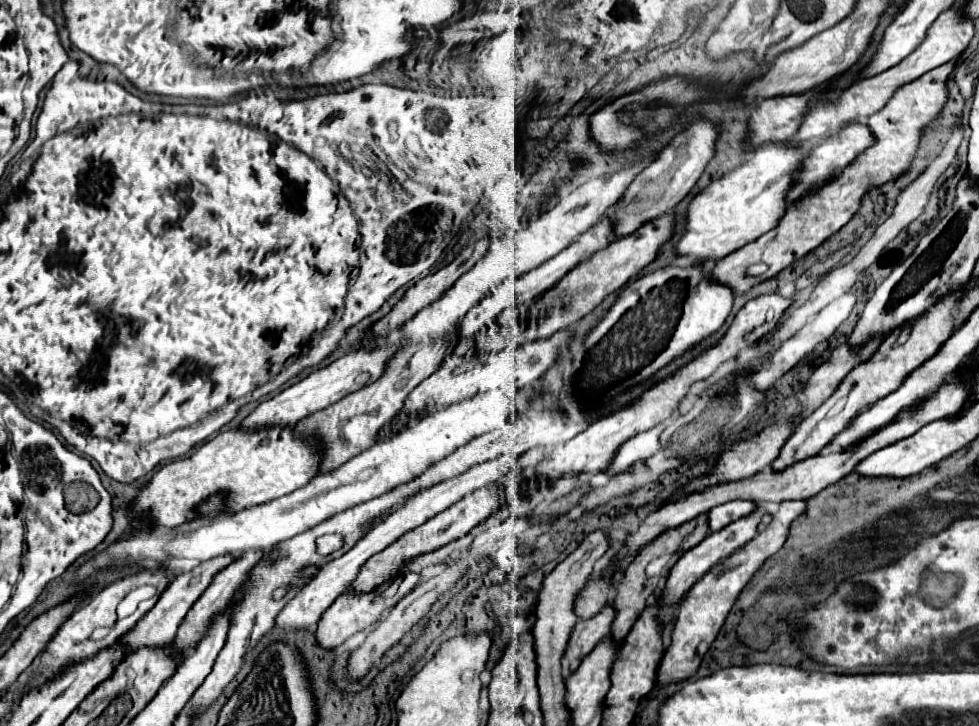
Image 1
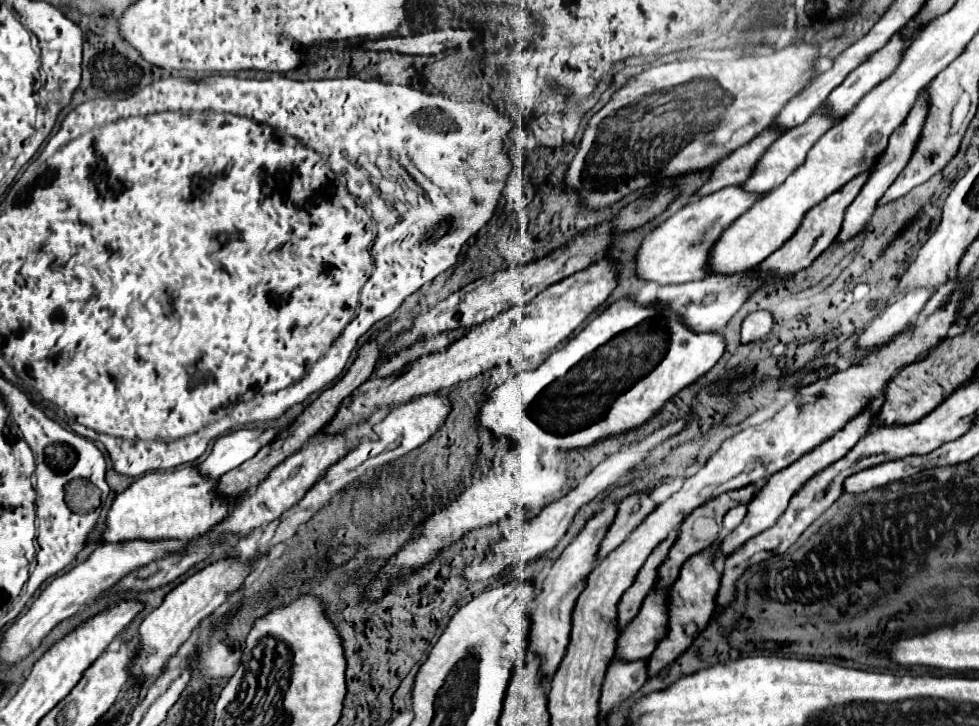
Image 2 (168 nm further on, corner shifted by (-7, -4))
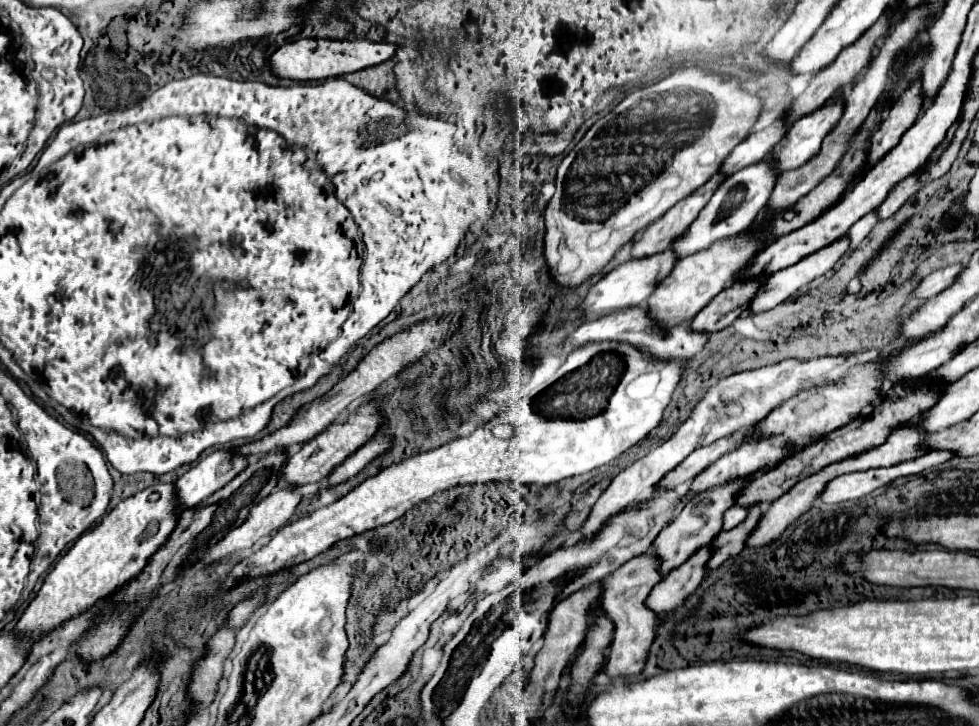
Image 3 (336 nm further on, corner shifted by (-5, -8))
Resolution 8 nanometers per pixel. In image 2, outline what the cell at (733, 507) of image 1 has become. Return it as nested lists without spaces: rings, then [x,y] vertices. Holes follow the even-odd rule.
[[[738,505],[738,507],[730,509],[730,511],[724,515],[724,531],[730,533],[732,529],[736,529],[736,527],[742,523],[744,515],[746,515],[746,505]]]

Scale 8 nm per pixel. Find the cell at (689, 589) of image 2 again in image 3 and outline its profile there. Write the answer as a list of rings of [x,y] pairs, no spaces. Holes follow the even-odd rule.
[[[754,505],[748,509],[748,517],[736,529],[722,531],[718,533],[718,537],[714,537],[714,557],[710,557],[710,561],[706,563],[708,571],[718,569],[724,561],[728,561],[730,557],[736,557],[744,549],[744,541],[750,535],[750,531],[756,527],[760,515],[762,515],[760,507]]]

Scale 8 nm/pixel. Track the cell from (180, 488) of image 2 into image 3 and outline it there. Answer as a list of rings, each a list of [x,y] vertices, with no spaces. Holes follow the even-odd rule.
[[[156,483],[120,501],[56,563],[42,589],[20,617],[16,633],[34,633],[38,641],[62,621],[86,611],[118,585],[134,579],[134,575],[142,571],[142,565],[150,561],[154,549],[160,549],[162,541],[166,541],[174,531],[174,525],[178,525],[178,509],[180,501],[174,483]]]

